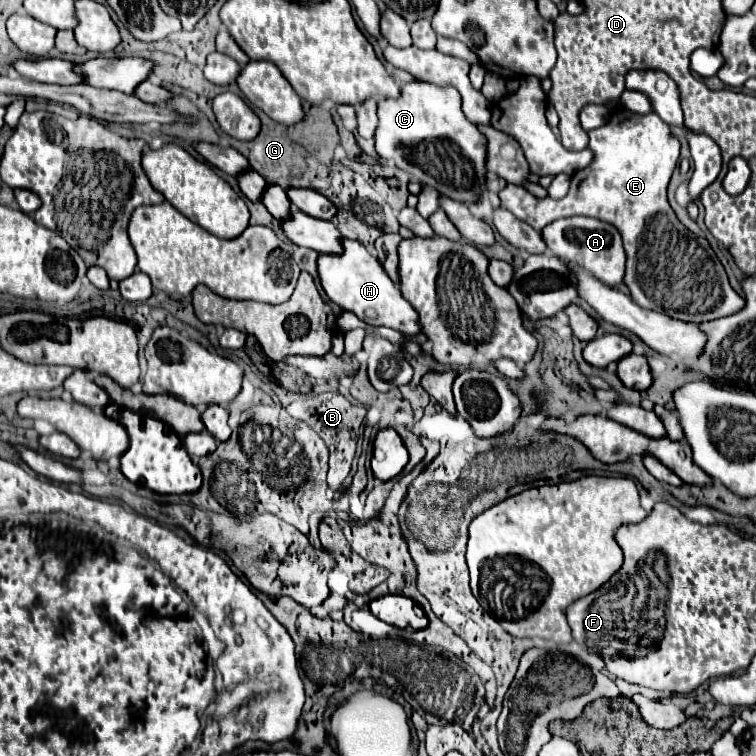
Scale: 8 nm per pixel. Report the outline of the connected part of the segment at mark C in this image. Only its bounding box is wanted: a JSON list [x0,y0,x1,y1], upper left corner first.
[374,79,486,205]

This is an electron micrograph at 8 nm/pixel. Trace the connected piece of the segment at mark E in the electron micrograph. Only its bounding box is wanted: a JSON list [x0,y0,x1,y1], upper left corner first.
[498,107,744,325]

